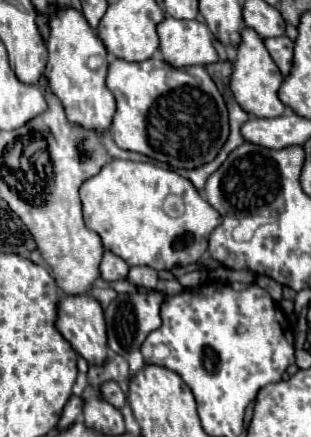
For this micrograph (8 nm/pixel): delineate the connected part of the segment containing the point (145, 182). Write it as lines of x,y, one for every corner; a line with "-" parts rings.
108,161
80,187
86,225
96,231
104,249
122,257
130,267
146,265
156,271
198,263
208,249
208,237
222,223
220,213
198,193
190,179
148,161

